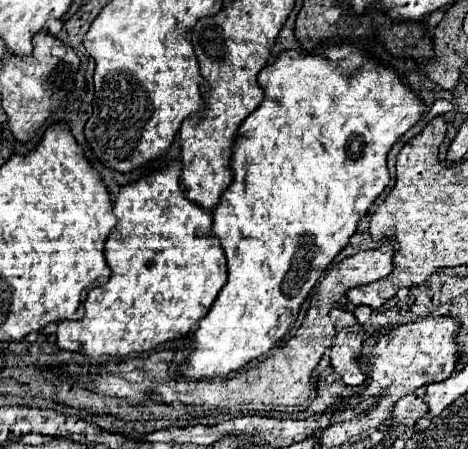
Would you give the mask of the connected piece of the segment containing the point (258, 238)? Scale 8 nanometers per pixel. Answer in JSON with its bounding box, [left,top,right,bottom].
[179,45,423,378]

